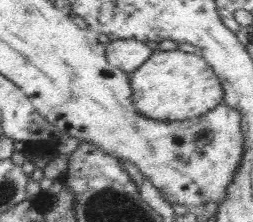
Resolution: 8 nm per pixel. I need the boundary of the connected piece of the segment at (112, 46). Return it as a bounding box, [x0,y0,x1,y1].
[105,39,152,74]

